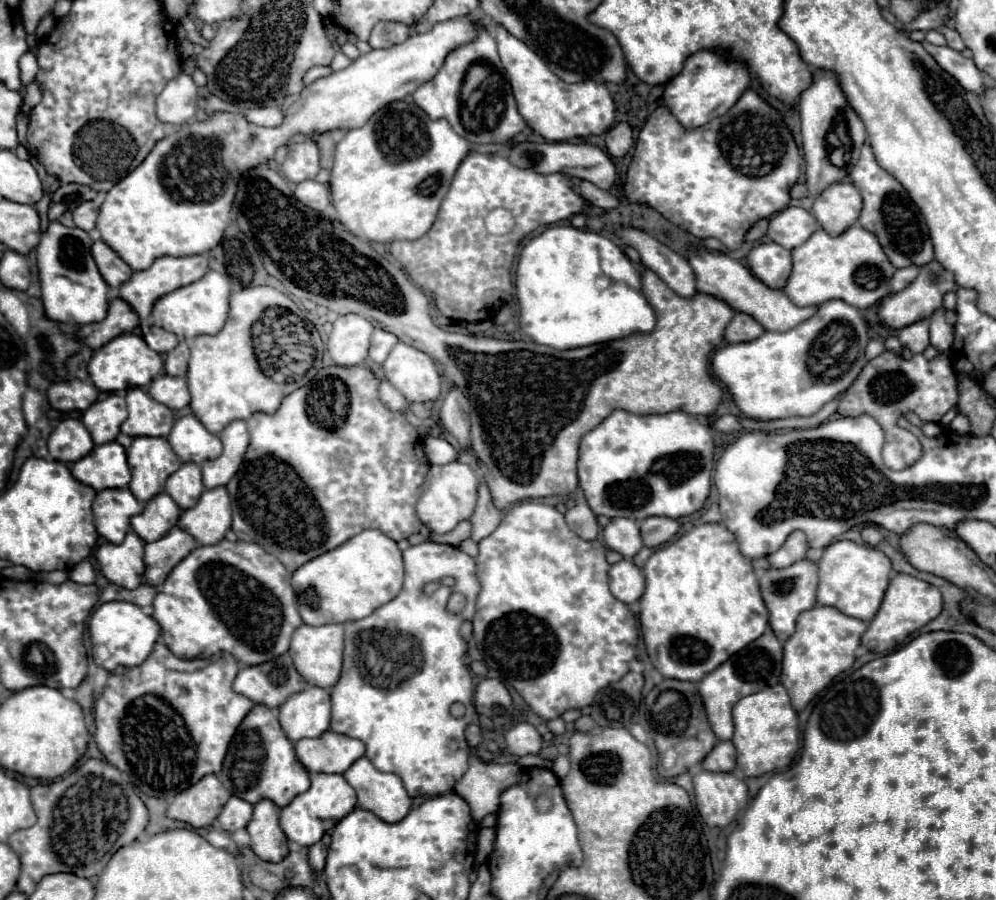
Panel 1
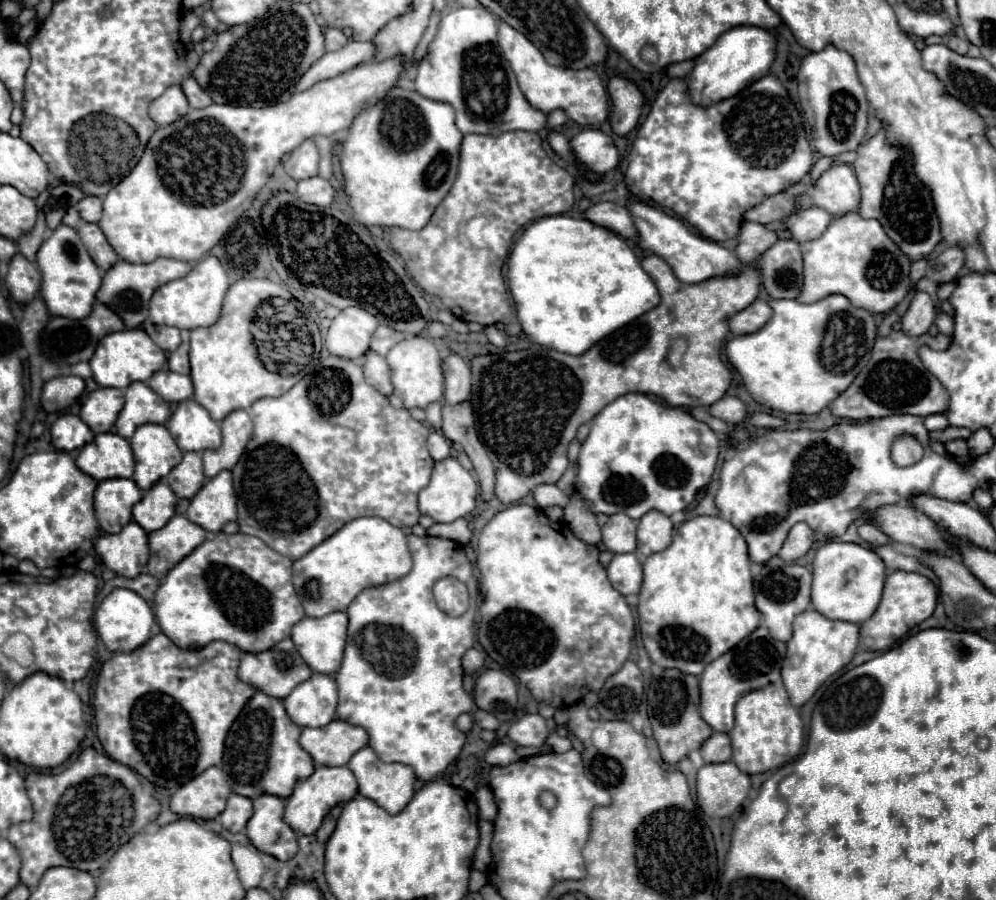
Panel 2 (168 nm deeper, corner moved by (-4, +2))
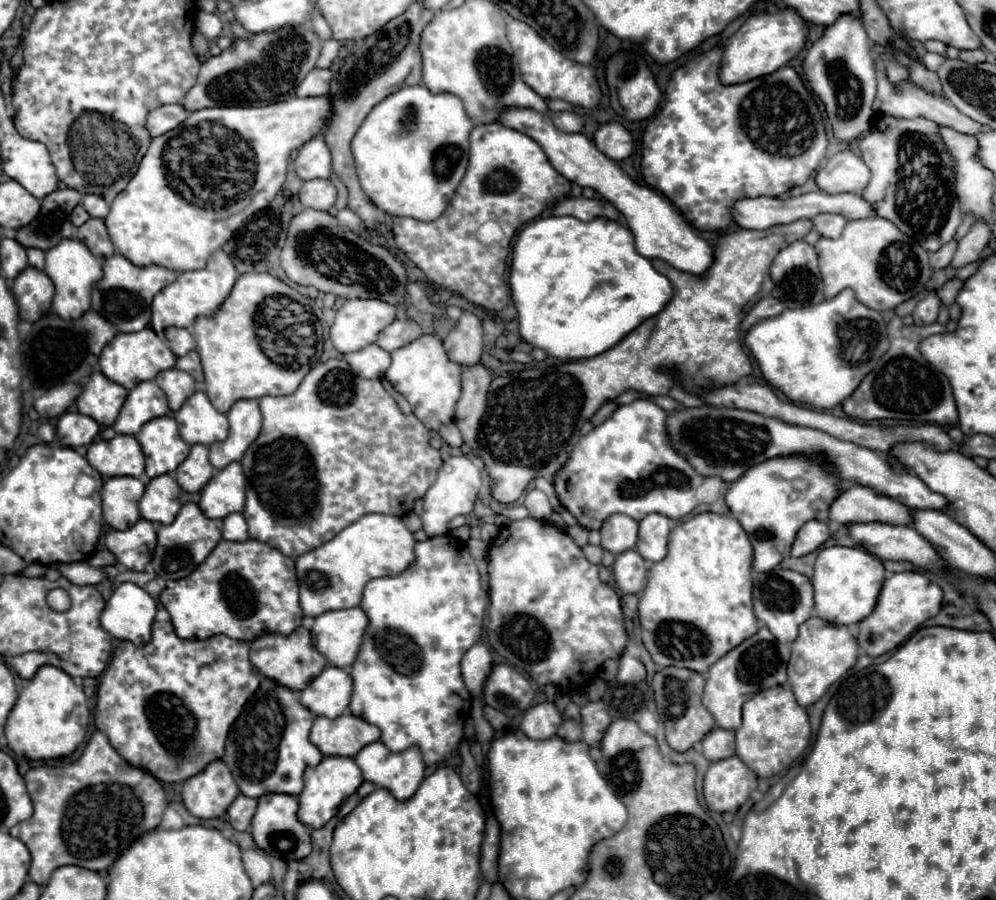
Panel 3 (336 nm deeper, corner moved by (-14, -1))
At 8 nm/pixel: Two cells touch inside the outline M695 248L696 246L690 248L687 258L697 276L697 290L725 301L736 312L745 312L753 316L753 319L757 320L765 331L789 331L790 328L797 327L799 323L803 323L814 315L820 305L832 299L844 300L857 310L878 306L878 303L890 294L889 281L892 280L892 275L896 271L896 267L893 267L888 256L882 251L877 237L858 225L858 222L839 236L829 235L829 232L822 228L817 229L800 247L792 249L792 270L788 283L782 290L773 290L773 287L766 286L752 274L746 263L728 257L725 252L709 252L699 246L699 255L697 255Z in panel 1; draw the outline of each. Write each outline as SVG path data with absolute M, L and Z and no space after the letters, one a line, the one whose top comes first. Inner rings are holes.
M855 222L839 236L817 229L800 247L792 249L792 270L782 290L799 307L820 306L839 299L857 310L866 310L878 306L890 294L889 281L895 271L877 237Z
M699 246L690 248L688 261L697 276L697 290L712 295L730 305L736 312L745 312L753 316L765 331L785 332L810 318L817 311L817 306L799 307L792 303L783 290L773 290L752 274L746 263L728 257L725 252L709 252Z

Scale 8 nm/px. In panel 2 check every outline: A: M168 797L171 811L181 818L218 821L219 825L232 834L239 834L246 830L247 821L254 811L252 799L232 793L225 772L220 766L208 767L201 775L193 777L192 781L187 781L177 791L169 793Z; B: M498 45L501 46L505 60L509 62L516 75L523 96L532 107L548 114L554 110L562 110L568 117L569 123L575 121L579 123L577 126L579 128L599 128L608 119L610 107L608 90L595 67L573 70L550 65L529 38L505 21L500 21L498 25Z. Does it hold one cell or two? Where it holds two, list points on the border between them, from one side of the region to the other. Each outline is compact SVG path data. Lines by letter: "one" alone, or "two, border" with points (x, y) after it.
A: two, border (231, 791), (228, 794), (224, 808), (217, 815), (217, 820)
B: one

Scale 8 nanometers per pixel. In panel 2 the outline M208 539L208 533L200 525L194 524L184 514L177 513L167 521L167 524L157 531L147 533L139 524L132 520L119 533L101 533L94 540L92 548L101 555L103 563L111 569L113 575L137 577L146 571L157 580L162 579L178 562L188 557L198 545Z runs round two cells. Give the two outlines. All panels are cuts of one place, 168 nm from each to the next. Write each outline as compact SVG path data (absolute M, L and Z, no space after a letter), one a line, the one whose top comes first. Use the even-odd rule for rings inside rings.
M177 513L157 531L147 534L149 560L145 571L162 579L178 562L208 539L208 533L184 514Z
M132 520L119 533L101 533L92 548L101 555L113 575L137 577L145 571L149 560L147 531Z

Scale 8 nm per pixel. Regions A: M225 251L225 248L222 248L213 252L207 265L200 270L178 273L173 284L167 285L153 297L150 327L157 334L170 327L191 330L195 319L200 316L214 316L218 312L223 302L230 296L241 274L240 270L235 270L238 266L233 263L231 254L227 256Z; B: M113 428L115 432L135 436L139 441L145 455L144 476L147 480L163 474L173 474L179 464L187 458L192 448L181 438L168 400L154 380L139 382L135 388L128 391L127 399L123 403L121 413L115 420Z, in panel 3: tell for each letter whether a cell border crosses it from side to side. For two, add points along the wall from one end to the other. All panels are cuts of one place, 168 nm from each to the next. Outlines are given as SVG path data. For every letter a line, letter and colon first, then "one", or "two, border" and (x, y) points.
A: one
B: two, border (172, 414), (160, 415), (157, 418), (149, 419), (134, 435)

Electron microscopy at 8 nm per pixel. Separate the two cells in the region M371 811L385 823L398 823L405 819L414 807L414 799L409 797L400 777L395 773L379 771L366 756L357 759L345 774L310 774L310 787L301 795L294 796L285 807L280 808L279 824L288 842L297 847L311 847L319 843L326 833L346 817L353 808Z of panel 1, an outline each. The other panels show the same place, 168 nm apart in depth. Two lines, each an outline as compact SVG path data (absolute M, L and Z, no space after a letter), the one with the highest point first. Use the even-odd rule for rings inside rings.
M366 756L357 759L344 774L345 780L353 790L356 791L358 799L358 808L364 808L371 811L377 818L384 820L385 823L398 823L398 820L405 819L410 812L410 808L414 807L414 799L409 797L400 777L395 773L387 773L379 771Z
M310 774L310 787L301 795L294 796L285 807L280 808L279 824L285 832L288 842L297 847L311 847L319 843L326 833L358 806L356 791L347 783L344 774Z

